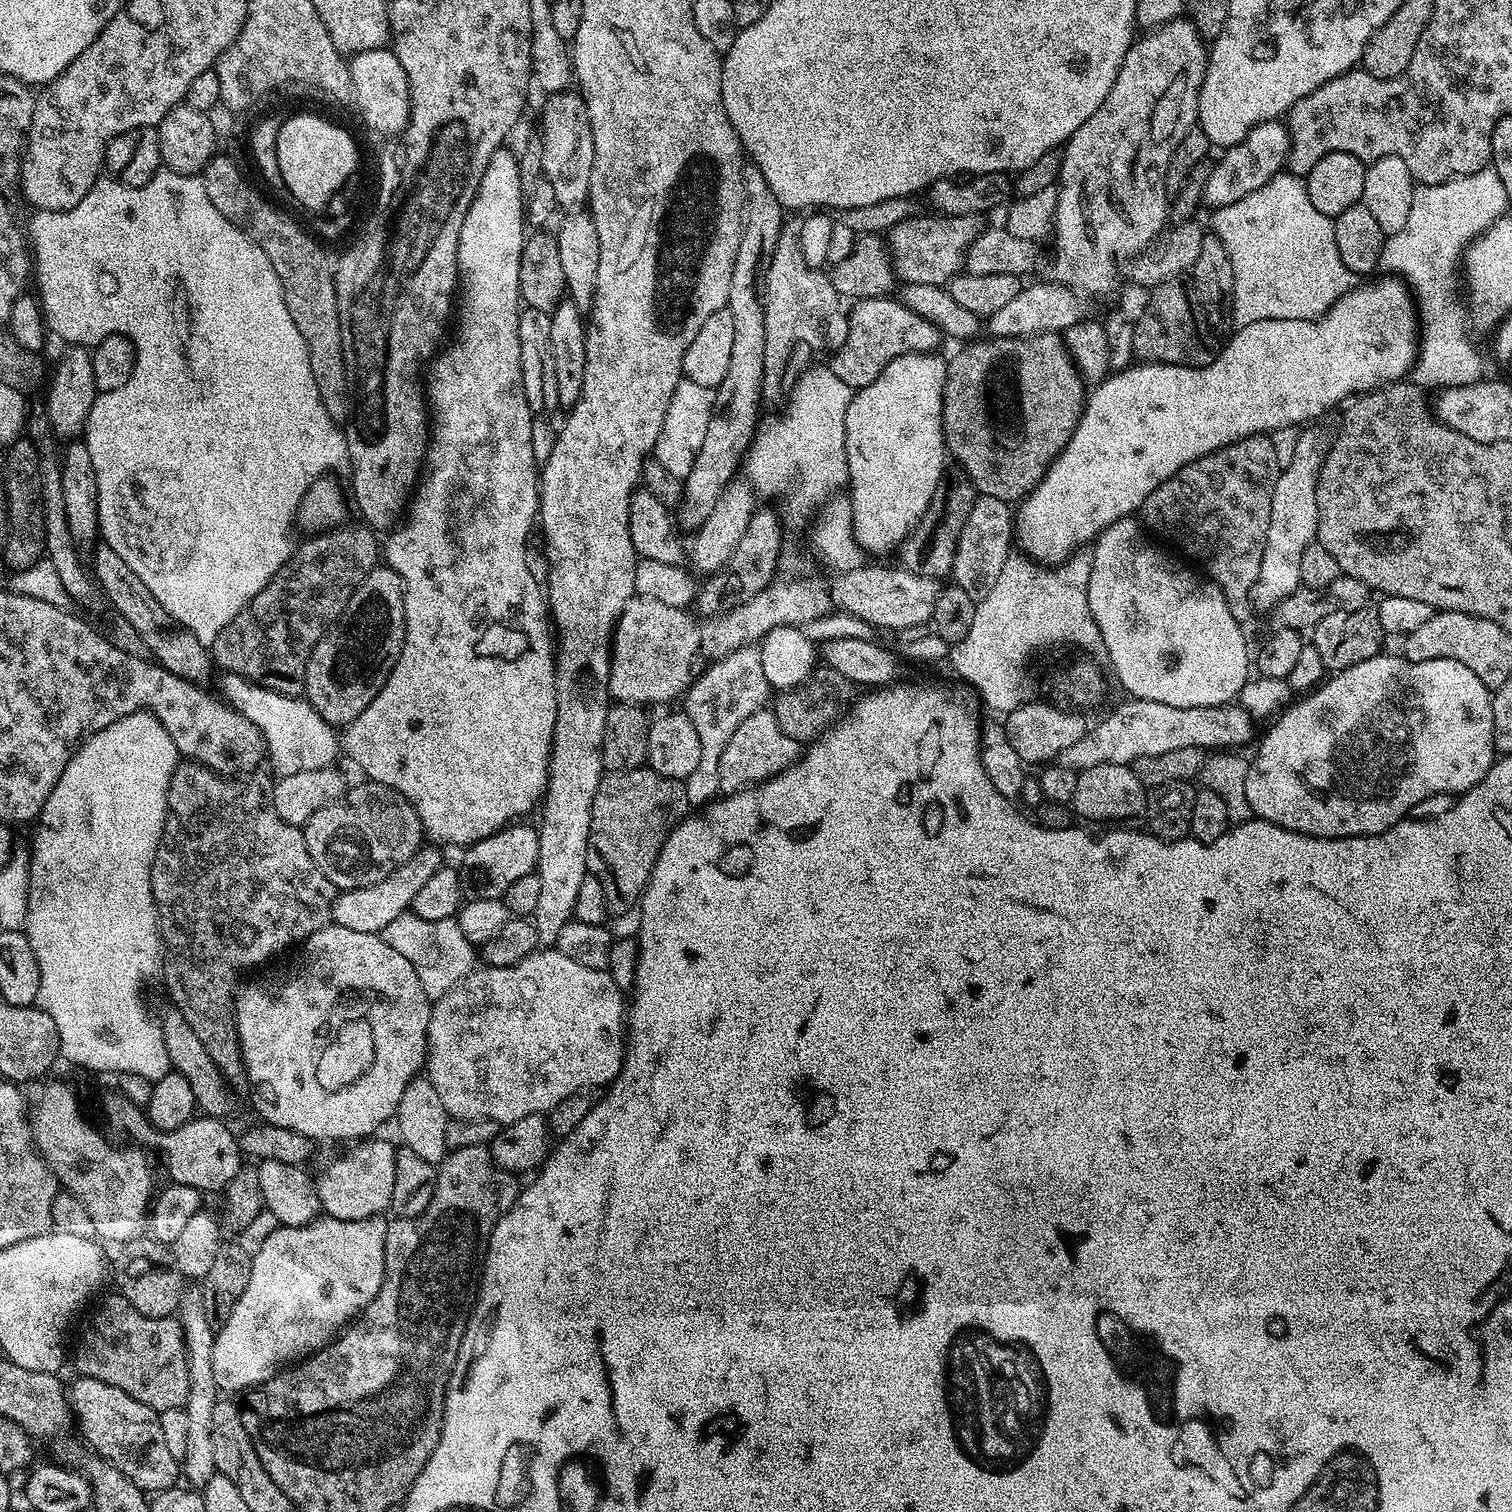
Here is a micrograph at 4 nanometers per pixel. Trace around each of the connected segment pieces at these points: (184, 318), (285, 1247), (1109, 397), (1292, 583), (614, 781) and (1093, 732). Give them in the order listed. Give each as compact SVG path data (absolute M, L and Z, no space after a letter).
M161 170L156 173L156 177L153 180L137 188L132 188L128 184L121 184L119 182L111 182L112 184L97 182L88 191L86 198L82 198L82 202L78 202L76 208L67 208L61 212L37 211L35 213L36 217L32 220L32 232L30 228L30 248L34 253L34 284L35 287L36 284L40 287L38 299L44 313L44 319L50 325L51 335L53 332L54 335L61 336L65 340L63 342L65 345L95 346L104 341L106 337L115 336L121 331L120 320L136 320L132 326L128 326L122 330L123 335L127 336L131 340L132 345L136 347L136 365L134 366L134 370L130 374L130 378L126 378L125 384L118 386L118 390L99 393L98 399L94 402L94 406L90 410L88 423L85 424L82 433L82 439L90 450L90 458L94 458L94 470L98 478L99 535L102 537L103 543L110 545L114 550L118 550L118 554L126 562L126 566L130 566L130 570L134 570L134 574L138 574L138 578L142 578L142 582L148 584L150 594L154 594L154 598L158 598L158 602L162 602L166 614L170 614L173 621L179 627L190 630L204 645L208 646L216 639L216 635L267 586L269 579L276 575L276 571L282 565L287 564L288 559L292 557L294 551L294 543L292 544L292 524L294 528L298 520L302 498L306 494L308 487L315 480L327 477L329 474L332 474L335 468L345 467L345 457L348 455L348 437L343 431L332 432L335 428L338 428L338 424L337 421L330 418L330 414L326 412L326 406L322 406L322 398L318 394L318 386L314 382L314 374L310 370L310 354L306 346L306 338L302 338L302 333L298 331L298 326L294 326L294 318L290 318L290 310L286 310L282 282L278 278L278 274L274 274L274 266L270 266L270 262L266 258L264 251L246 233L234 227L221 212L217 214L216 220L208 220L208 236L210 238L220 238L222 234L226 234L226 238L224 238L224 242L220 246L212 248L212 244L208 244L208 240L204 240L204 236L200 236L200 232L196 232L196 218L188 218L188 204L180 204L180 196L186 190L190 190L200 180L201 177L199 175L184 176L181 172Z
M333 1216L317 1218L311 1224L298 1226L297 1228L273 1227L273 1232L261 1242L260 1249L255 1249L252 1252L252 1269L250 1270L250 1283L246 1286L246 1294L242 1294L242 1298L238 1298L238 1306L234 1306L234 1314L230 1314L230 1318L226 1318L224 1325L215 1333L216 1341L214 1342L212 1365L214 1366L214 1382L217 1389L224 1394L232 1394L228 1392L243 1394L250 1388L257 1388L259 1384L265 1384L271 1376L276 1375L285 1366L291 1365L293 1362L299 1362L304 1357L311 1356L313 1352L328 1347L336 1339L341 1329L364 1311L364 1307L376 1297L382 1286L385 1227L385 1221L380 1218L339 1220Z
M1399 278L1380 279L1384 280L1372 280L1369 284L1361 283L1359 286L1350 289L1345 296L1338 298L1338 302L1334 302L1334 306L1330 306L1328 312L1319 316L1317 320L1263 320L1262 322L1250 322L1237 327L1235 329L1237 332L1229 338L1228 345L1221 352L1219 349L1218 355L1212 363L1207 364L1204 368L1187 368L1181 364L1136 362L1133 368L1124 368L1121 372L1113 371L1107 375L1103 381L1087 393L1084 411L1071 438L1066 442L1065 448L1048 465L1044 477L1038 482L1036 488L1028 493L1019 505L1021 507L1020 512L1018 508L1014 516L1014 540L1019 551L1028 559L1036 561L1037 564L1045 566L1063 564L1069 556L1081 551L1085 546L1091 545L1096 537L1114 522L1118 522L1124 516L1139 513L1144 507L1146 498L1150 498L1150 494L1154 494L1154 490L1158 490L1158 486L1162 486L1162 482L1166 482L1174 474L1178 474L1178 470L1182 470L1182 466L1186 466L1206 454L1216 452L1219 448L1225 448L1234 442L1245 440L1251 436L1271 434L1280 427L1304 426L1309 422L1319 421L1316 419L1323 412L1330 411L1335 404L1342 403L1341 405L1343 405L1345 401L1357 394L1382 388L1386 384L1403 381L1411 373L1418 355L1416 301L1408 285L1403 280Z
M1308 426L1301 431L1298 444L1295 447L1294 462L1288 469L1281 471L1278 486L1274 486L1274 498L1270 506L1270 530L1266 534L1266 550L1262 554L1262 570L1258 570L1258 582L1254 582L1252 587L1253 609L1271 610L1278 602L1282 602L1282 598L1286 598L1301 587L1298 569L1302 563L1302 550L1306 550L1306 546L1310 546L1316 540L1316 527L1318 526L1316 479L1330 443L1329 433L1326 434L1322 429L1316 427L1320 426Z
M640 766L630 768L627 772L609 771L601 778L598 794L594 794L594 806L590 810L588 871L598 878L598 882L602 882L602 894L606 894L606 906L613 917L624 916L639 905L669 832L689 812L684 785L674 778L666 778Z
M1135 698L1125 701L1096 726L1091 725L1084 732L1081 741L1062 750L1056 759L1057 765L1081 772L1090 766L1131 765L1138 758L1154 757L1173 750L1228 750L1231 749L1228 748L1230 746L1248 741L1252 734L1250 717L1239 706L1176 707Z

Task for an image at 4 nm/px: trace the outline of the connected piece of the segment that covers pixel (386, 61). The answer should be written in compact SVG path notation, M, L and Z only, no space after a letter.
M391 47L355 53L348 60L348 69L352 75L352 96L365 122L376 132L403 133L408 124L410 93L406 70L402 70L402 62L398 62Z

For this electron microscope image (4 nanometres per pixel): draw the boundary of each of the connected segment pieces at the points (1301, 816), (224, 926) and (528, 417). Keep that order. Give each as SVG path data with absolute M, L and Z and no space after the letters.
M1381 654L1352 664L1349 668L1339 669L1303 698L1305 700L1297 699L1291 706L1283 709L1267 725L1268 733L1265 734L1256 757L1251 757L1246 774L1246 802L1250 802L1253 817L1268 820L1291 832L1301 832L1307 836L1324 836L1327 840L1341 840L1344 836L1373 836L1385 832L1393 828L1398 821L1405 819L1412 808L1418 806L1418 802L1422 802L1422 798L1430 798L1439 792L1463 794L1471 790L1492 769L1498 756L1494 746L1494 714L1490 689L1472 671L1466 670L1462 662L1454 662L1450 658L1410 662L1400 654Z
M184 762L177 766L168 787L168 817L164 819L164 836L154 854L154 862L150 870L150 890L156 903L160 934L167 951L168 948L172 951L172 957L169 960L167 957L162 968L164 984L168 987L169 998L172 999L171 1007L176 1008L182 1014L182 1018L186 1018L190 1030L194 1030L198 1042L202 1042L202 1046L206 1046L206 1054L210 1054L210 1058L214 1058L214 1066L218 1066L218 1070L224 1076L229 1088L236 1094L249 1091L247 1068L244 1065L242 1050L236 1037L236 1009L234 1005L237 991L242 984L240 975L250 971L255 964L264 964L271 956L286 951L291 944L303 945L308 937L331 921L332 904L338 895L337 888L328 881L326 874L322 874L322 870L318 870L314 858L310 858L310 850L306 850L306 838L303 831L297 825L288 824L282 818L278 818L278 814L272 809L269 797L266 795L266 784L264 788L262 781L252 779L256 778L221 776L219 772L201 768L195 762Z
M501 146L499 150L490 158L490 162L486 166L486 174L482 174L482 182L478 186L478 190L474 194L474 202L470 202L470 206L466 210L466 222L462 222L462 234L458 234L458 316L460 312L460 333L456 336L456 341L445 347L431 361L430 367L426 372L426 404L430 409L430 443L428 446L428 455L426 457L426 471L423 473L422 479L417 483L414 489L414 495L410 500L410 507L406 512L406 519L391 533L392 537L388 540L388 545L385 543L382 548L383 555L386 557L387 567L393 568L402 578L404 583L404 619L406 627L404 629L404 645L398 654L398 662L394 662L394 670L390 670L390 674L386 678L386 682L382 686L382 690L378 690L378 694L374 698L374 702L370 702L370 706L366 706L366 710L362 710L362 714L358 714L358 718L354 718L354 722L347 725L343 729L344 732L344 748L348 751L348 756L365 772L367 779L374 784L384 784L388 788L398 790L398 794L402 794L402 798L406 798L410 802L410 806L414 806L414 810L418 814L420 824L424 827L425 837L430 841L433 840L436 844L460 844L459 846L467 846L478 842L482 838L486 838L490 834L500 831L502 828L507 828L509 824L519 821L532 807L535 809L537 805L543 801L544 791L548 786L548 763L550 762L550 754L552 753L552 739L554 738L554 726L556 725L556 711L558 710L558 702L556 701L556 661L554 659L554 632L550 627L550 613L548 611L548 601L546 599L545 589L536 581L534 573L528 569L528 552L524 547L528 544L528 535L532 532L532 524L537 523L538 513L540 511L540 482L538 479L538 460L536 464L536 452L532 449L532 420L534 413L530 410L530 406L526 402L526 394L522 386L522 366L520 365L520 343L518 342L518 322L522 311L522 301L520 298L520 255L524 249L526 239L526 193L519 181L519 162L517 153L511 152L508 146Z

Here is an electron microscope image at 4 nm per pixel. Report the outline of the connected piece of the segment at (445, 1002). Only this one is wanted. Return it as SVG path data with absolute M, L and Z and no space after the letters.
M544 946L514 966L477 967L465 980L459 980L450 991L442 994L442 998L434 1001L428 1023L426 1075L434 1090L438 1090L438 1098L442 1098L442 1106L446 1106L449 1117L457 1120L486 1118L503 1126L518 1122L518 1118L526 1118L530 1114L547 1114L554 1106L558 1106L558 1102L562 1102L562 1098L570 1098L570 1094L575 1092L603 1089L611 1085L624 1065L626 1055L626 996L620 993L610 973L603 968L590 970L590 966L573 962L571 958L566 958L566 954L557 952L555 947Z

